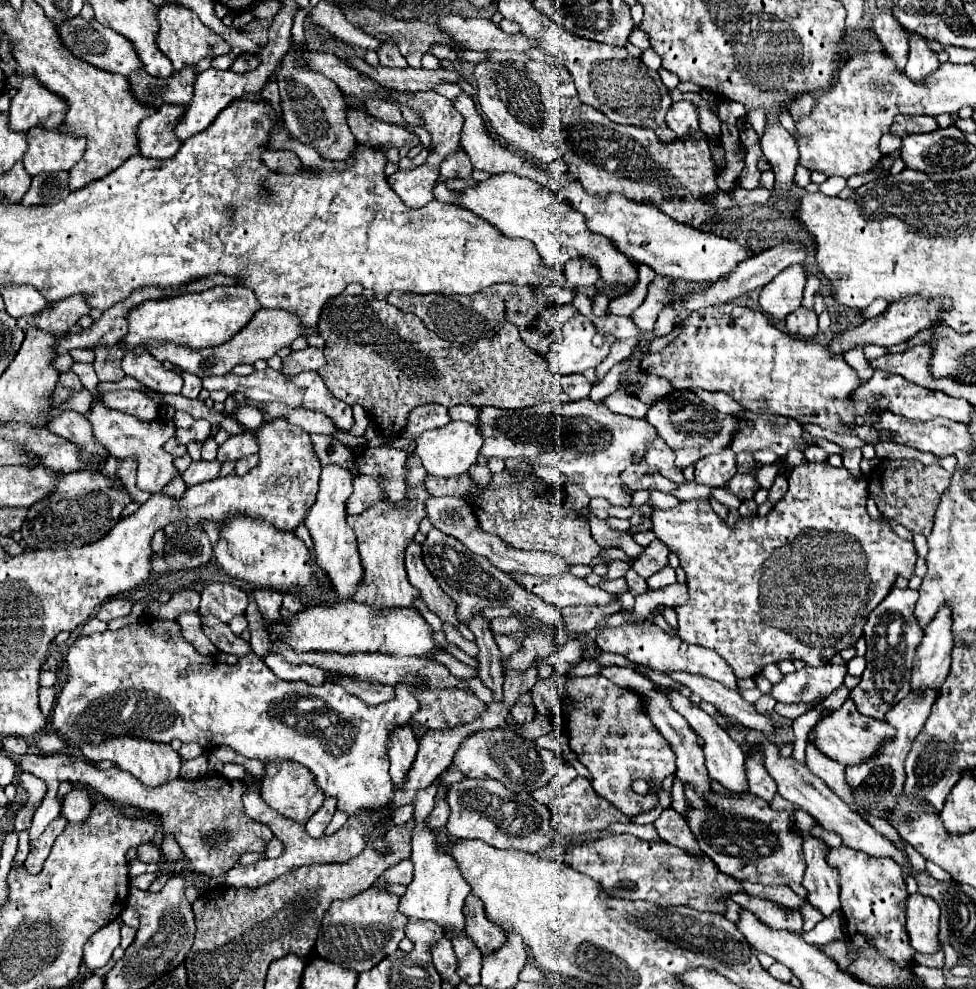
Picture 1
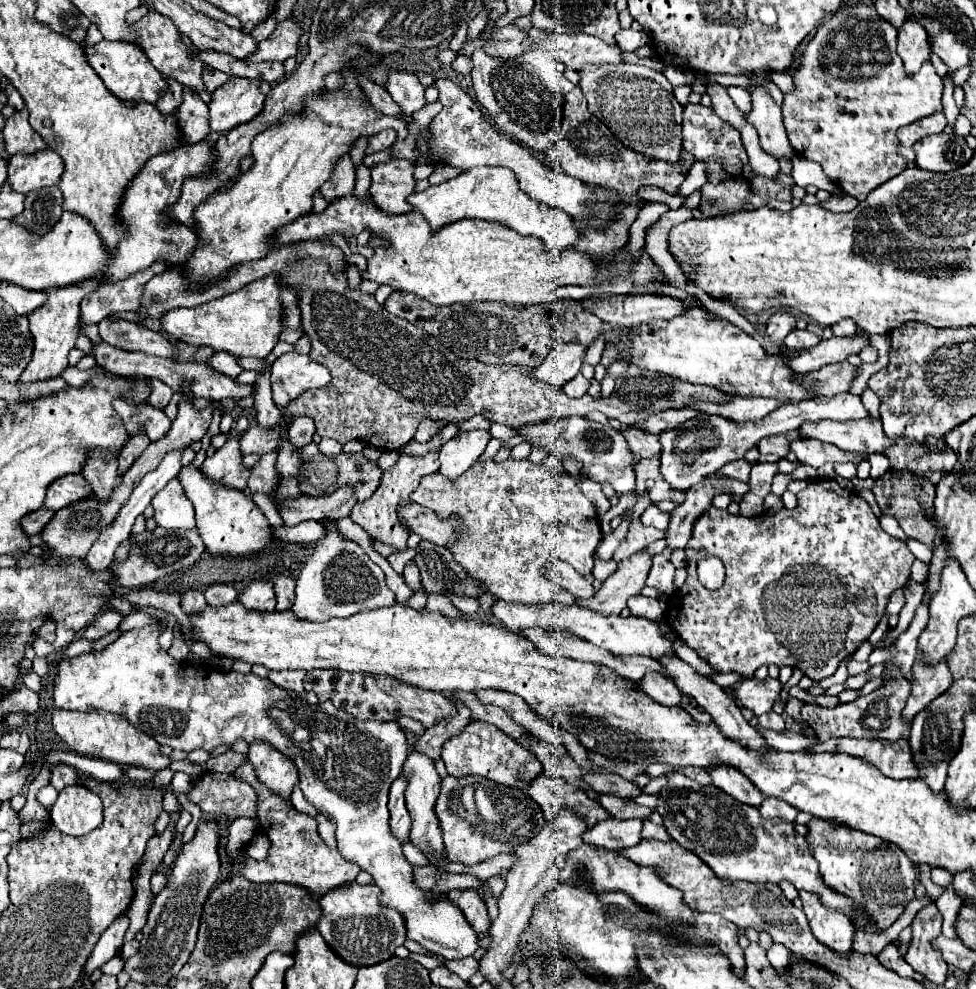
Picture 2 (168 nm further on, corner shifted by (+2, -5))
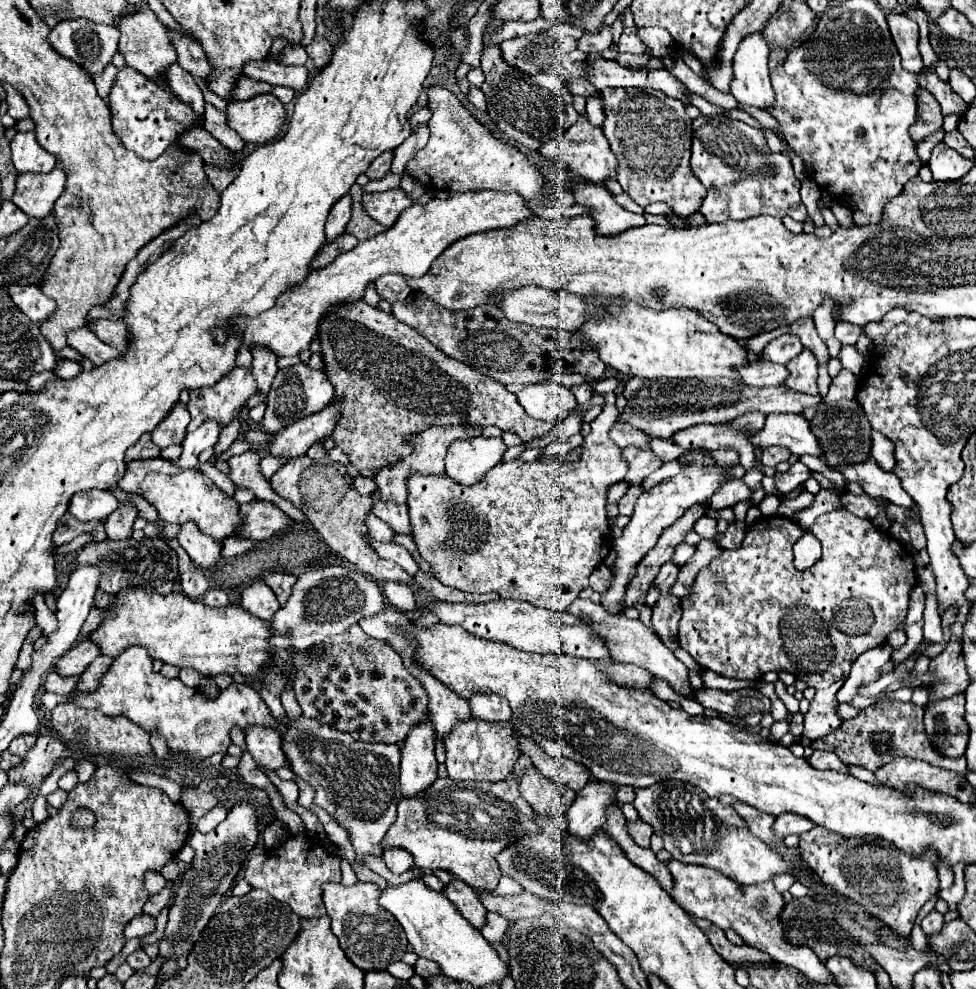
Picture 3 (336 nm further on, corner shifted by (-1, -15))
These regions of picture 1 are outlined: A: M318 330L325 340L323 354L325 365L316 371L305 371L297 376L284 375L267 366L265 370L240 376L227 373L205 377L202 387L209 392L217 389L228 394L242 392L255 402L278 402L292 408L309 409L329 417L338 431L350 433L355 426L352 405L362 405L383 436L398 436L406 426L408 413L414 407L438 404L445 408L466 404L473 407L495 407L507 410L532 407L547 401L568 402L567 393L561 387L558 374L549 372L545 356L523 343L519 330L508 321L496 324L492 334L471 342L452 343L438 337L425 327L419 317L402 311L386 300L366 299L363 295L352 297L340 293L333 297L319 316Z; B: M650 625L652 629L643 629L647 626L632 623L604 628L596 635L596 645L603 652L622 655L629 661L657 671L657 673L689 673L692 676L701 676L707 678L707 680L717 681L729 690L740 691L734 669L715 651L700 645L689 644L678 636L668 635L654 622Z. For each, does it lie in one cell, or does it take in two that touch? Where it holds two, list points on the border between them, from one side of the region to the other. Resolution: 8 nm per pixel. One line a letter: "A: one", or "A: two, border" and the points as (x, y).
A: two, border (315, 372), (336, 398), (343, 400), (351, 406)
B: one

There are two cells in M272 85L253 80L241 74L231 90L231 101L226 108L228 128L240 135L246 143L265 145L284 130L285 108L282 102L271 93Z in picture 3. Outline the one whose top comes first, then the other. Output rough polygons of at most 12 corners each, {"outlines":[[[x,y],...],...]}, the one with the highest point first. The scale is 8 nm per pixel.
{"outlines":[[[241,74],[231,99],[249,100],[271,92],[272,85]],[[271,92],[231,99],[227,126],[265,145],[284,130],[284,105]]]}

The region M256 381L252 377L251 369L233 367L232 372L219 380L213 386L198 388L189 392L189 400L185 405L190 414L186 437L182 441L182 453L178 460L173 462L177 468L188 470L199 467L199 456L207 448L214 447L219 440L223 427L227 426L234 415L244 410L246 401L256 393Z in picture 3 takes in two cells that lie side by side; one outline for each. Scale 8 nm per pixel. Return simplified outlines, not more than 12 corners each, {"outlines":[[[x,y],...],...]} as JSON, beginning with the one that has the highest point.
{"outlines":[[[233,367],[190,391],[187,433],[207,420],[227,426],[256,393],[251,369]],[[207,420],[186,433],[177,468],[199,467],[199,456],[219,440],[223,425]]]}

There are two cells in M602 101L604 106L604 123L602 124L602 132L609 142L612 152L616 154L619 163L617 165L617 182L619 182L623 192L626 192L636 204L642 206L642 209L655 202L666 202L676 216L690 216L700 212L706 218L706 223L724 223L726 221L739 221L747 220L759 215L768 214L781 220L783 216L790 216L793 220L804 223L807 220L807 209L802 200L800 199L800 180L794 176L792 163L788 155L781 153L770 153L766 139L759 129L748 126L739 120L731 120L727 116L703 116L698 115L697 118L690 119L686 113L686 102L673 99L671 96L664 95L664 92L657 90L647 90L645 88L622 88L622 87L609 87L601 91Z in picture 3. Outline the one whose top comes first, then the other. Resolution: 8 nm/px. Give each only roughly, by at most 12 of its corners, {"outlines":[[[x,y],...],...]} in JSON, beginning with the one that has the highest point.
{"outlines":[[[601,91],[617,182],[642,209],[699,212],[686,102]],[[692,119],[706,223],[804,223],[800,180],[759,129]]]}

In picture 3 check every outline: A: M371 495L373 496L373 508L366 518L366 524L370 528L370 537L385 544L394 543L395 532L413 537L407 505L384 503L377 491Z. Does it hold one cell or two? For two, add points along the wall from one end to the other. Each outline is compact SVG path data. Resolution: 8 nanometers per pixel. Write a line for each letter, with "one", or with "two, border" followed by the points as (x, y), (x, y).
A: two, border (370, 511), (382, 519), (394, 532)

